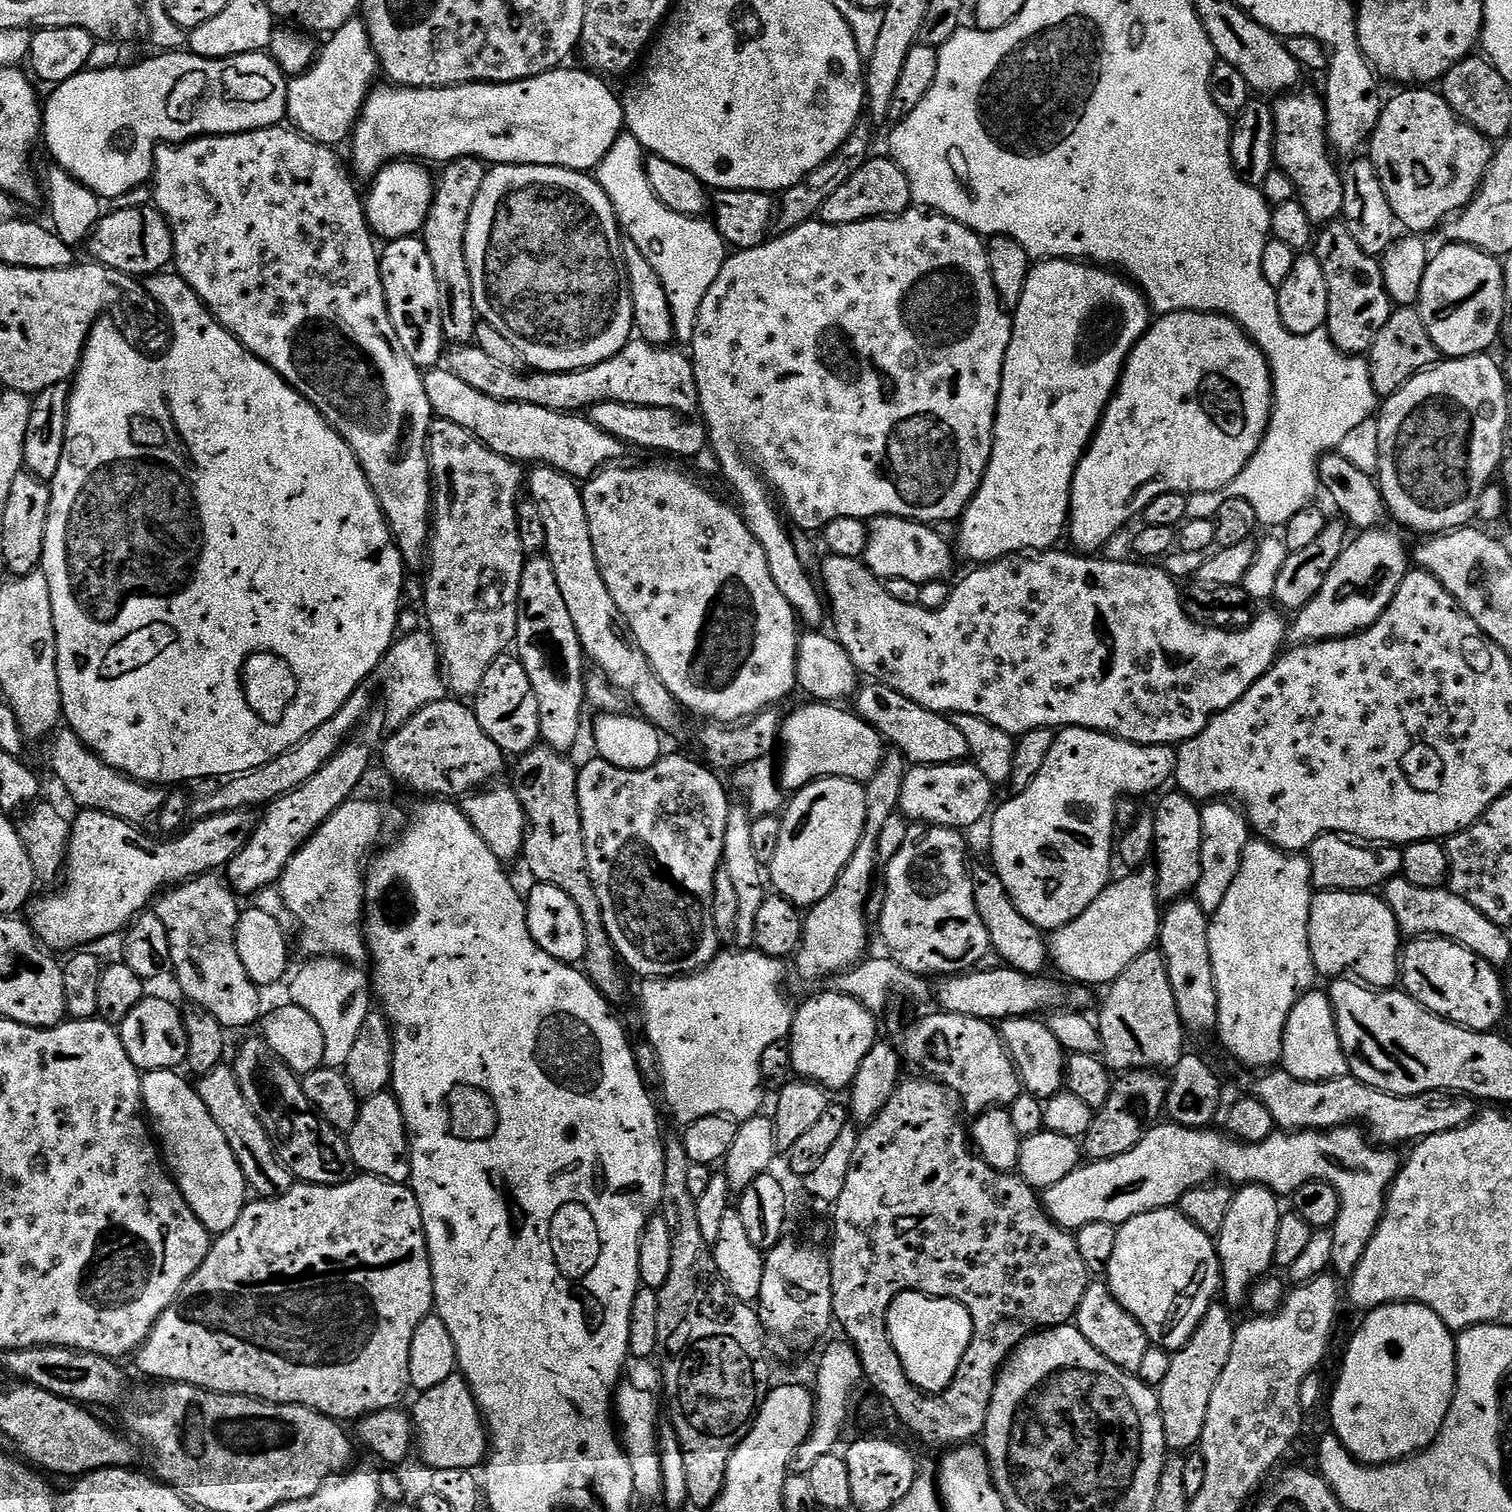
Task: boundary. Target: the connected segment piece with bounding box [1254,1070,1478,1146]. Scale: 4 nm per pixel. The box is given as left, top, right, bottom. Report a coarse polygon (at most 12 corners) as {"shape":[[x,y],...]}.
{"shape":[[1268,1070],[1255,1095],[1276,1128],[1363,1126],[1397,1146],[1461,1128],[1462,1092],[1391,1096],[1351,1074]]}

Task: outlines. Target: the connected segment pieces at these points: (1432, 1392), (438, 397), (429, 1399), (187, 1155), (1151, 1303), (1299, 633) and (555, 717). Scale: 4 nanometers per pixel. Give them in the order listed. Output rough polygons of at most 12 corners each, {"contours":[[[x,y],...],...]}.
{"contours":[[[1421,1304],[1371,1309],[1331,1389],[1361,1464],[1429,1448],[1456,1336]],[[447,367],[433,413],[508,460],[591,478],[626,450],[584,414],[498,402]],[[457,1374],[410,1408],[427,1467],[479,1469],[490,1437]],[[176,1070],[143,1073],[165,1168],[210,1234],[250,1189],[218,1122]],[[1179,1207],[1117,1227],[1106,1283],[1168,1354],[1222,1288]],[[1361,531],[1295,613],[1293,645],[1353,636],[1382,618],[1410,548]],[[547,554],[524,561],[514,652],[541,741],[571,753],[586,657]]]}

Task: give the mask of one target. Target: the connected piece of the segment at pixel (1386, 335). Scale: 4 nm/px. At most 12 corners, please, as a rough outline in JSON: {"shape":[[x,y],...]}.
{"shape":[[1400,306],[1366,359],[1377,397],[1437,363],[1417,309]]}

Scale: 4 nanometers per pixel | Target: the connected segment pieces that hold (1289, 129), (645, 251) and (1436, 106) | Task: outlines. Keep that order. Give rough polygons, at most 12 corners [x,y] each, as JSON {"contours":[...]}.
{"contours":[[[1281,95],[1275,163],[1313,225],[1344,211],[1324,100]],[[625,130],[594,175],[662,278],[679,343],[724,265],[711,219],[656,197]],[[1439,91],[1380,110],[1370,159],[1396,223],[1441,227],[1476,196],[1493,141]]]}

